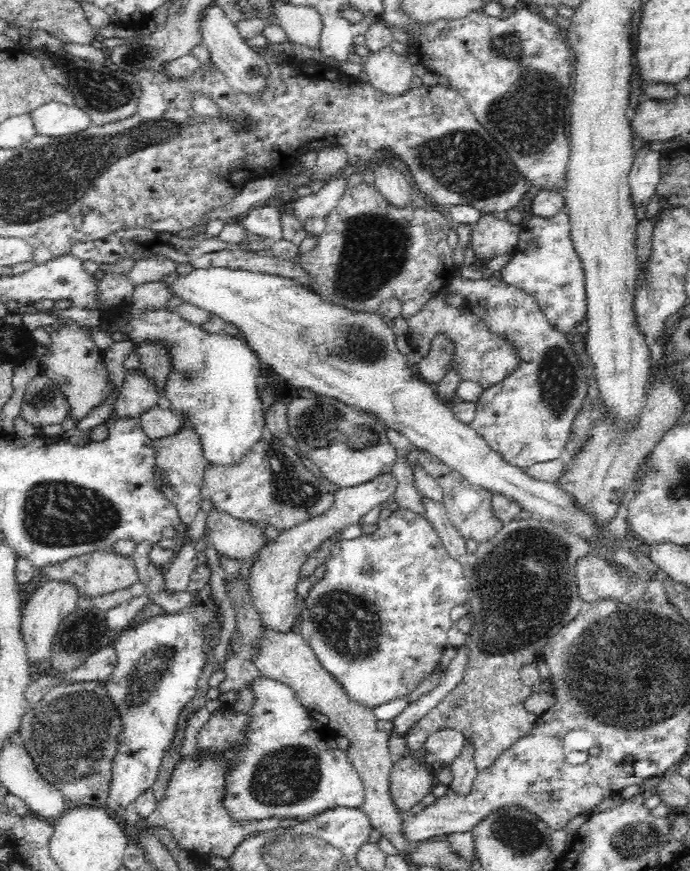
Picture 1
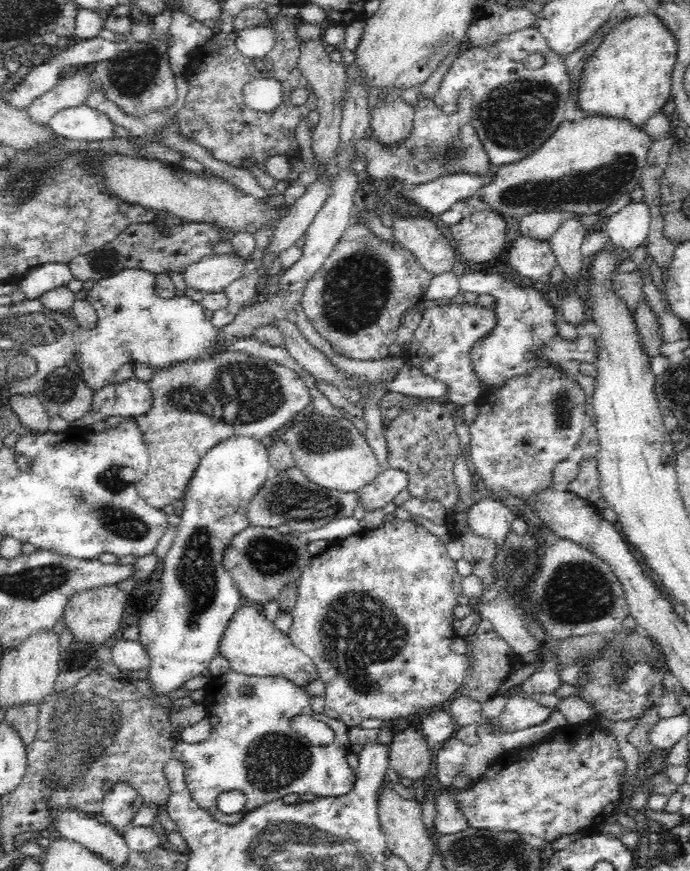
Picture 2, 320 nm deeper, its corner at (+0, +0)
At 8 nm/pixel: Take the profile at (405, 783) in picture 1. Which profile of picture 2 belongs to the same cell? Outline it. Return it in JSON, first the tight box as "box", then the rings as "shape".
{"box":[389,727,434,780],"shape":[[[407,727],[393,734],[389,743],[389,767],[400,778],[418,780],[433,771],[434,753],[416,727]]]}

